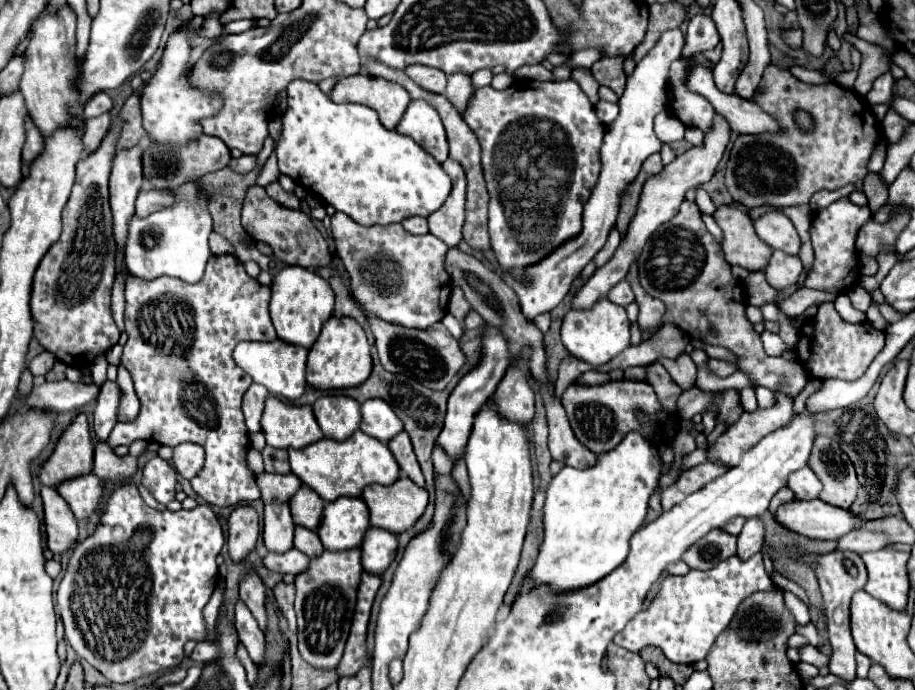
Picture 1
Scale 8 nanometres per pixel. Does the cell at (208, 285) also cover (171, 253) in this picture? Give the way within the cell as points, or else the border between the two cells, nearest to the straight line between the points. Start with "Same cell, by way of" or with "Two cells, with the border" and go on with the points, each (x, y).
Two cells, with the border (130, 275), (140, 276), (145, 280), (154, 280), (159, 276), (172, 276), (184, 280), (184, 283), (194, 284), (203, 278), (206, 265), (212, 255)

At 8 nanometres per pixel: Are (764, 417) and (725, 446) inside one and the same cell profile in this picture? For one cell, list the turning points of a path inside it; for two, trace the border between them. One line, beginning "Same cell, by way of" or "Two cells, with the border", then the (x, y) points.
Same cell, by way of (741, 441)

